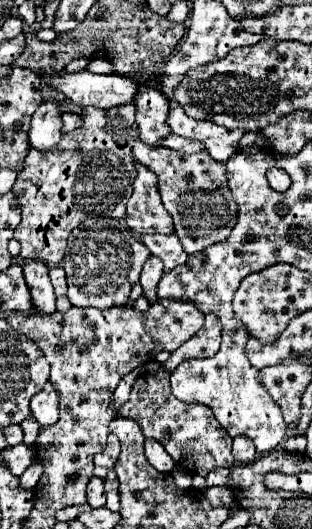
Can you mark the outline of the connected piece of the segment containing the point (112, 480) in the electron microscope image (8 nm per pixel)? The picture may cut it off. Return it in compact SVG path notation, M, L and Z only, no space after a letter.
M111 468L107 478L105 478L105 492L107 492L107 508L109 510L119 510L119 480L115 470Z

